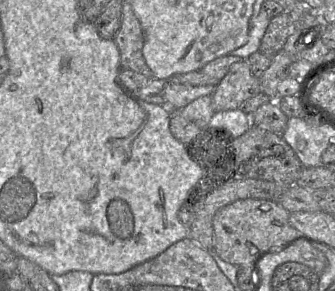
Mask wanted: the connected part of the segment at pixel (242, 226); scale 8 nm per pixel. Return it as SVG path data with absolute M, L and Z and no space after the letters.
M248 198L228 204L213 217L214 250L227 263L250 266L278 245L302 235L290 225L289 215L288 210L271 200Z

